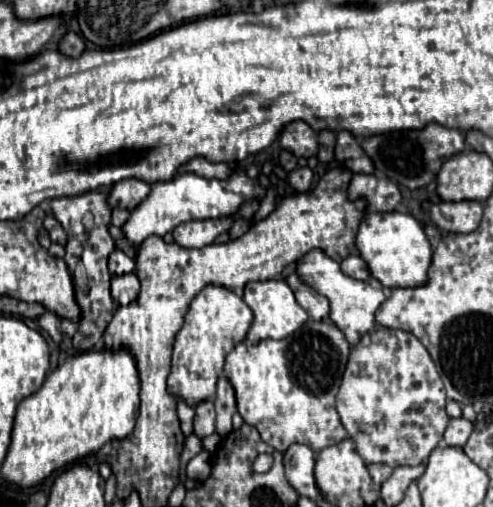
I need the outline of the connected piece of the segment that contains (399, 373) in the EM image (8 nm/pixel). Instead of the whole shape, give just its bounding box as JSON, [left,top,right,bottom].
[336,325,450,467]

